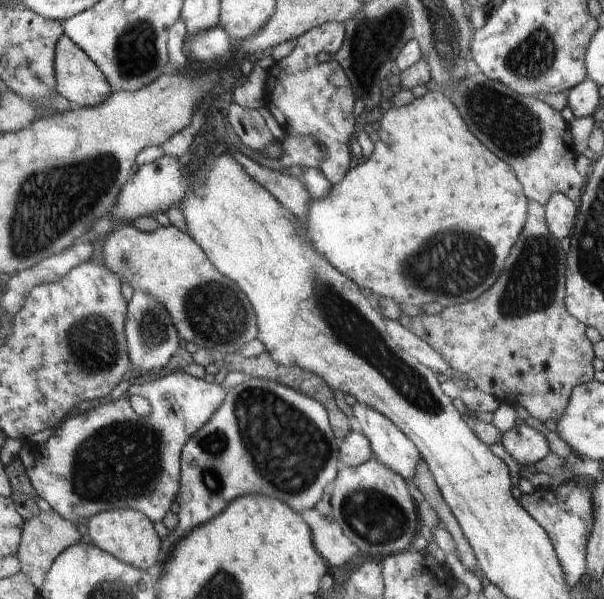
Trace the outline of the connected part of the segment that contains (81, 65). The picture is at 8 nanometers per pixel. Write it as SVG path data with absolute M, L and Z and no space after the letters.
M68 34L59 39L56 65L60 93L84 108L95 108L103 104L115 92L103 69Z

